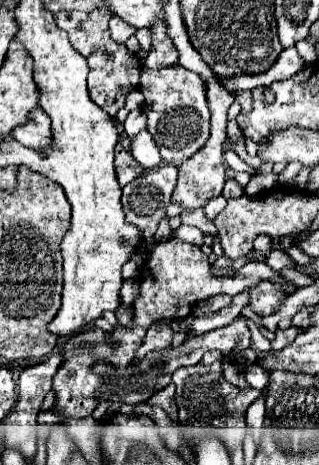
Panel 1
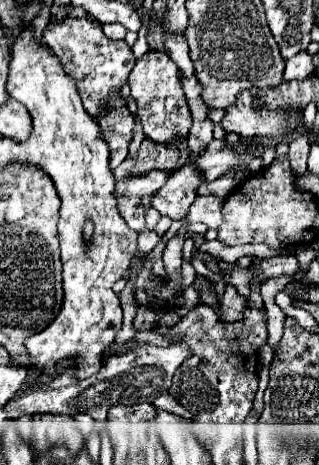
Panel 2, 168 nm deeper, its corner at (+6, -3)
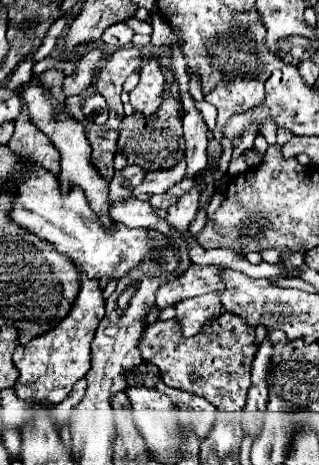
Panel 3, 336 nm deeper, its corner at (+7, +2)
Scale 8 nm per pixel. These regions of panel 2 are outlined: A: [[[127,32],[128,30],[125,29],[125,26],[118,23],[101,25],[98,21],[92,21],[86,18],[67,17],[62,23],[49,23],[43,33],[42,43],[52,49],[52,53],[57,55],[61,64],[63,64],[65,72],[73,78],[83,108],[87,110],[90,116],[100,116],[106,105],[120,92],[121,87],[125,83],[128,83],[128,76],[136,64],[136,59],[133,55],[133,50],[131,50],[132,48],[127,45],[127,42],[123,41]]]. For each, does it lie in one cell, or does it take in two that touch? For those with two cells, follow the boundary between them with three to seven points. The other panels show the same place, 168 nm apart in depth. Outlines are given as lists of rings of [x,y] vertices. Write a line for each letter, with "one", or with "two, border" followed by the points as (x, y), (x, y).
A: two, border (102, 25), (101, 29), (107, 37), (122, 41)

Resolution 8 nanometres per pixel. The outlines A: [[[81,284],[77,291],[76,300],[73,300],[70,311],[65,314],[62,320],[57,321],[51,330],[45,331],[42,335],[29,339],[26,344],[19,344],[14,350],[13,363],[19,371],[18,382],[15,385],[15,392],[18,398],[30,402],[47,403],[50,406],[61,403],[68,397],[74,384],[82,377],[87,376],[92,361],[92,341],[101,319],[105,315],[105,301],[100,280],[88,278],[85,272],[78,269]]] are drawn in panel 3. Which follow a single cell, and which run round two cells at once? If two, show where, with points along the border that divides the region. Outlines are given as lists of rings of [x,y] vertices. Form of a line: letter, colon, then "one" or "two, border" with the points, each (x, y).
A: one

